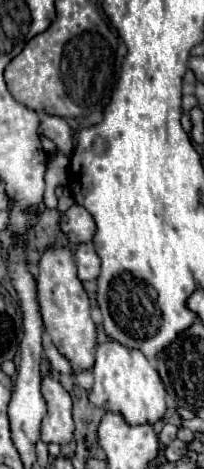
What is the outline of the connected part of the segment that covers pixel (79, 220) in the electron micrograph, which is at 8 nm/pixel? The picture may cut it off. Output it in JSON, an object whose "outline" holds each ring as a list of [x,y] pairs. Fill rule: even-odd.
{"outline":[[[73,204],[67,212],[61,214],[59,226],[71,244],[91,242],[95,236],[95,222],[91,214],[79,204]]]}

